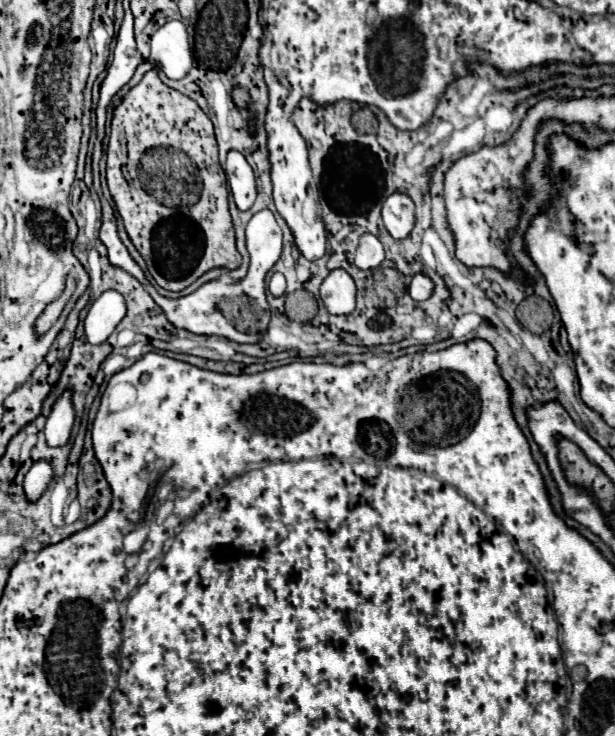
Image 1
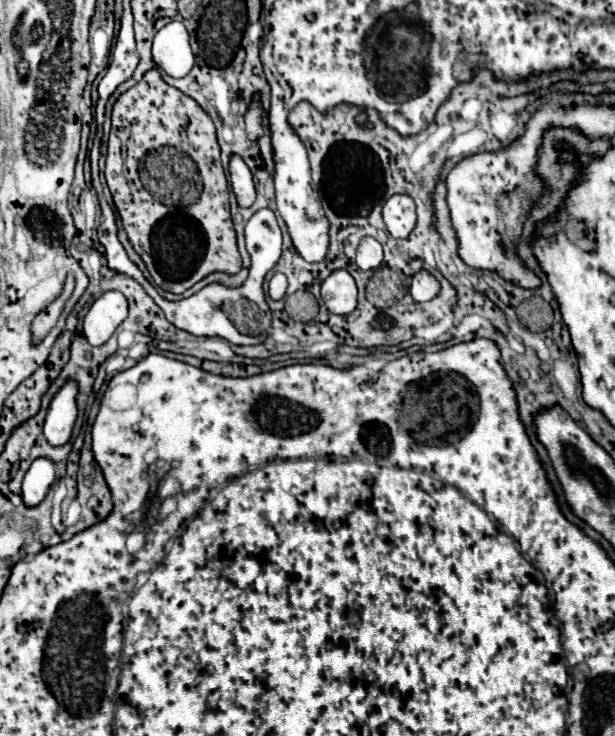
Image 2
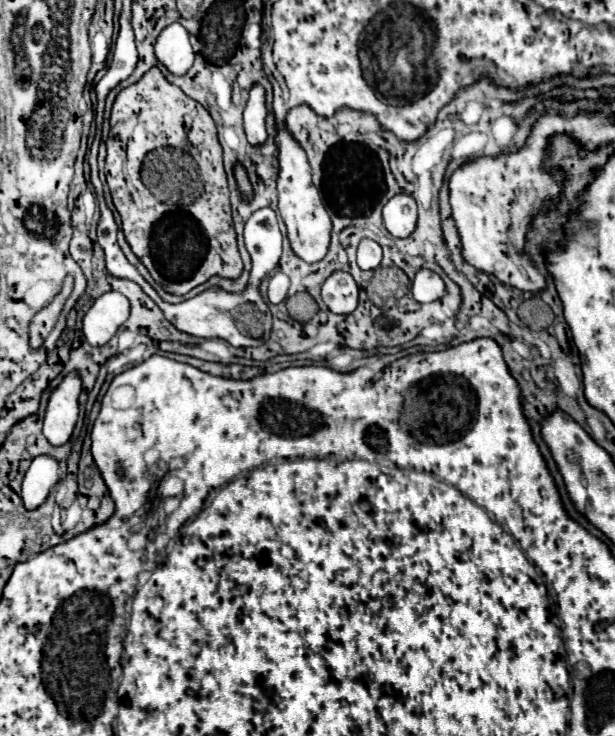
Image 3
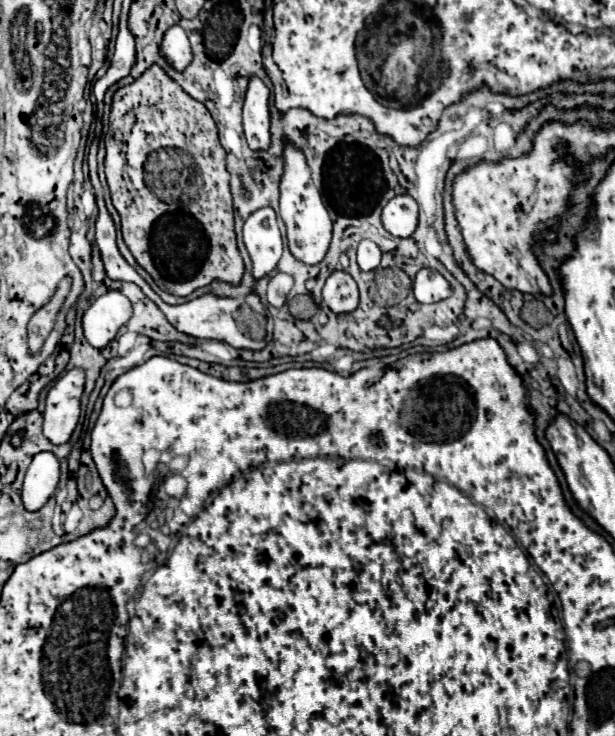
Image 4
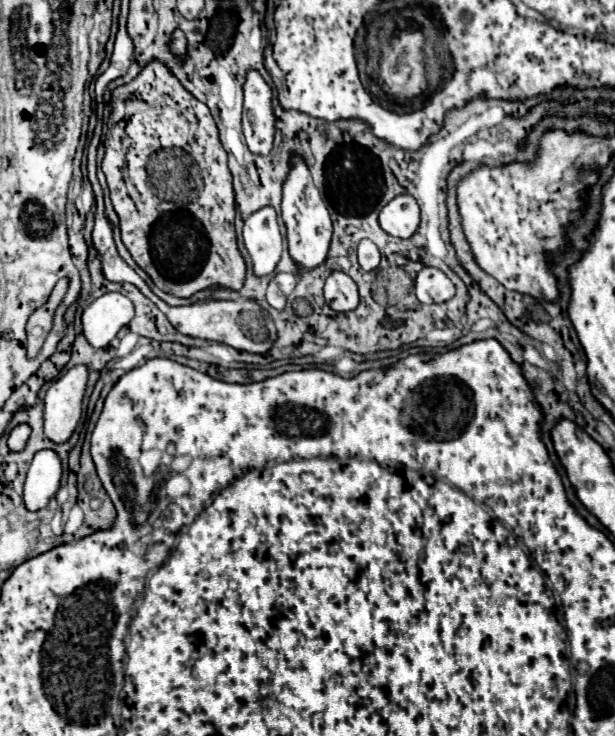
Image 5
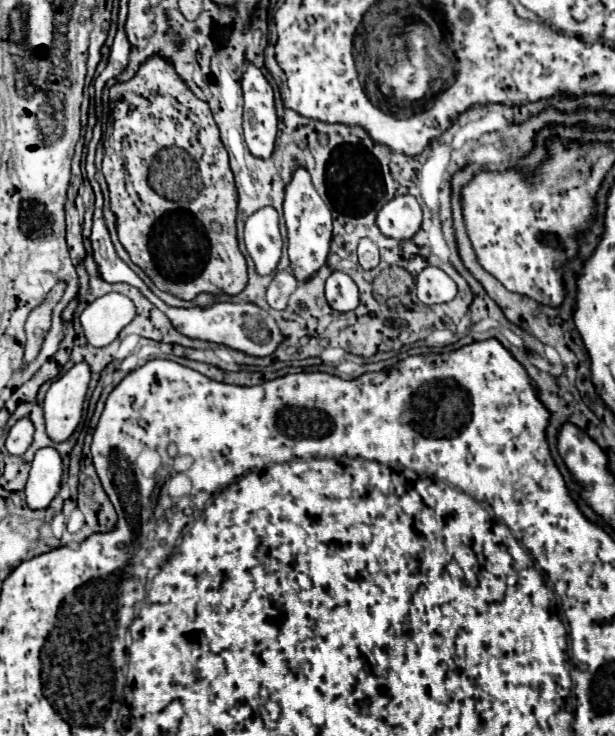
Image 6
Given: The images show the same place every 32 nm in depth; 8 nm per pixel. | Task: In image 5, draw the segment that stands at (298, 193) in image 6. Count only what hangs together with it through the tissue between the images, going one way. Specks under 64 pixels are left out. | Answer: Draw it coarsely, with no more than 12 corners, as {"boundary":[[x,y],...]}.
{"boundary":[[310,174],[282,188],[288,252],[298,268],[326,260],[333,224]]}

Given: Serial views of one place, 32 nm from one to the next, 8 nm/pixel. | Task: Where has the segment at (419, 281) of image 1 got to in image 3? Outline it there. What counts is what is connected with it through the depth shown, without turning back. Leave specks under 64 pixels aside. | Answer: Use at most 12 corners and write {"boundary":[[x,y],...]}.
{"boundary":[[422,268],[411,290],[418,302],[434,302],[445,295],[436,273]]}

